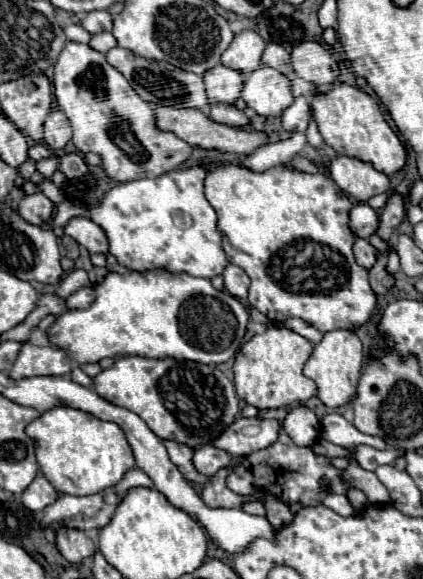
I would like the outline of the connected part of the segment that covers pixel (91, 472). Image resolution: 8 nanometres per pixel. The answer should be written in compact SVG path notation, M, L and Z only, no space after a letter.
M55 406L35 418L25 432L37 442L37 462L45 478L53 482L61 494L97 494L105 488L117 486L123 474L135 466L135 458L123 428L77 408Z

